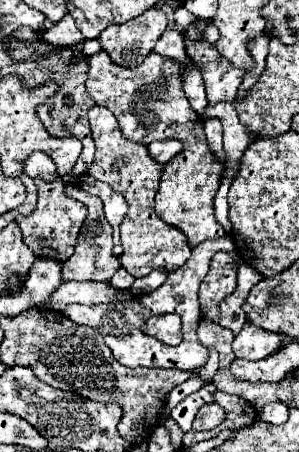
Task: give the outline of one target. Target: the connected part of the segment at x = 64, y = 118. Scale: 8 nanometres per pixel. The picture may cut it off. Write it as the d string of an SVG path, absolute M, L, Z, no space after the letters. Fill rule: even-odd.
M81 45L77 47L65 47L59 51L59 57L47 57L43 59L43 63L49 63L49 81L55 81L59 85L59 93L55 93L47 103L41 103L37 107L37 117L41 119L41 123L45 125L45 129L53 135L53 137L67 137L73 135L83 143L83 153L79 157L79 161L75 163L75 169L71 171L71 175L81 175L87 173L87 167L93 163L93 153L95 153L95 143L91 139L91 129L89 129L89 121L87 121L87 111L95 105L87 91L85 91L85 79L87 79L87 57L81 53Z

